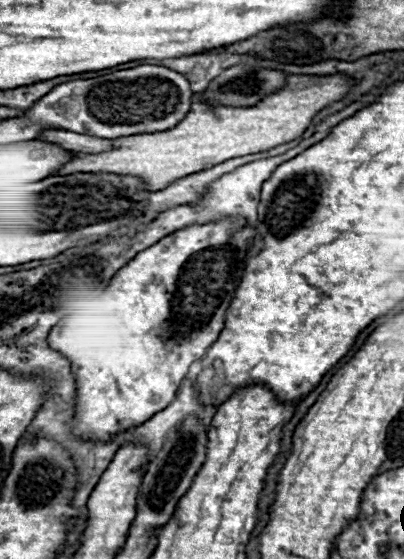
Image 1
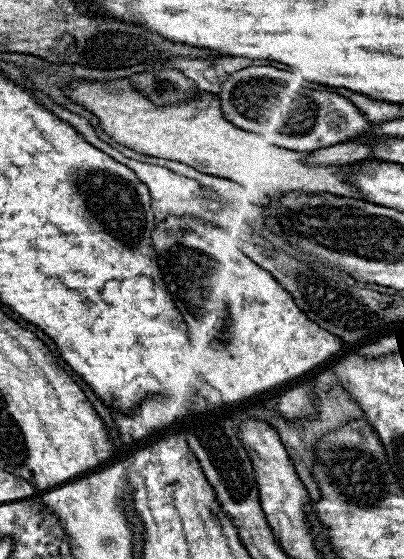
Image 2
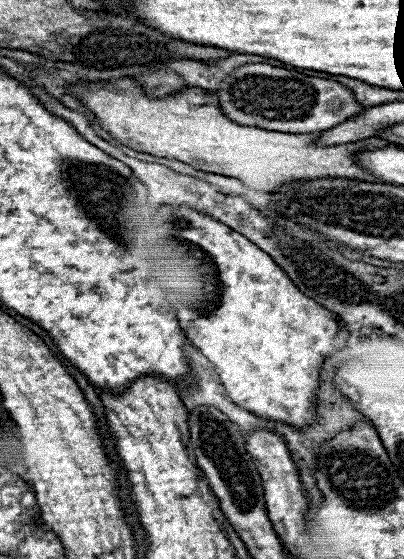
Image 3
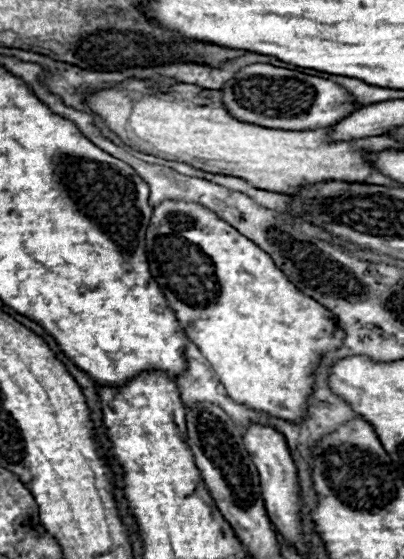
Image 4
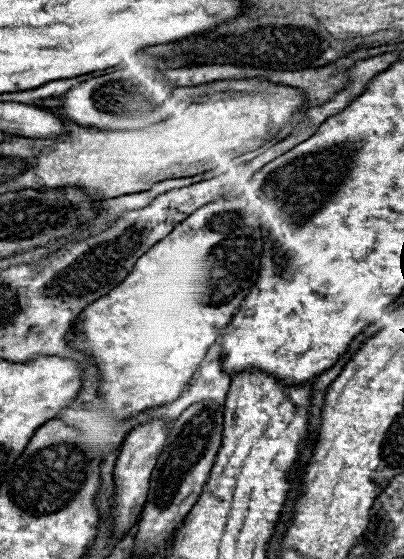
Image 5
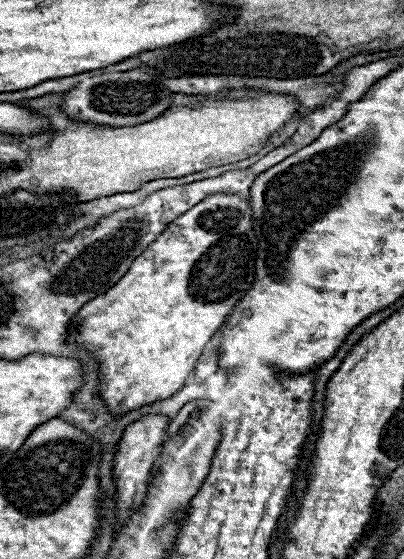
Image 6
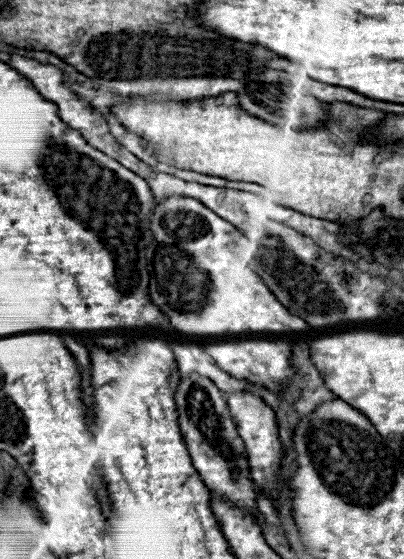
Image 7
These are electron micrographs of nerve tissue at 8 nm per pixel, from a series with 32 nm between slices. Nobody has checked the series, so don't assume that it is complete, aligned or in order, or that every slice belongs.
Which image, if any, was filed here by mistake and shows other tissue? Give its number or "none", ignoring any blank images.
none

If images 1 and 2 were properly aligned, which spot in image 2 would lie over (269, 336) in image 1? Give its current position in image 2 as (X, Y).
(142, 348)

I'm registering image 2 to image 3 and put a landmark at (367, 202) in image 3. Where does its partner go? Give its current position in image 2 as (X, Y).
(371, 226)

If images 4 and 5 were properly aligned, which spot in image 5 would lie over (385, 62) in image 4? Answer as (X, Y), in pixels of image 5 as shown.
(21, 65)

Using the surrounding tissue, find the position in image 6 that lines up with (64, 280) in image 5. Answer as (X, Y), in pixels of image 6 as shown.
(59, 281)

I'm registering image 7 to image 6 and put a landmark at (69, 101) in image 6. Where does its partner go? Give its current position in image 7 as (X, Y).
(329, 112)

